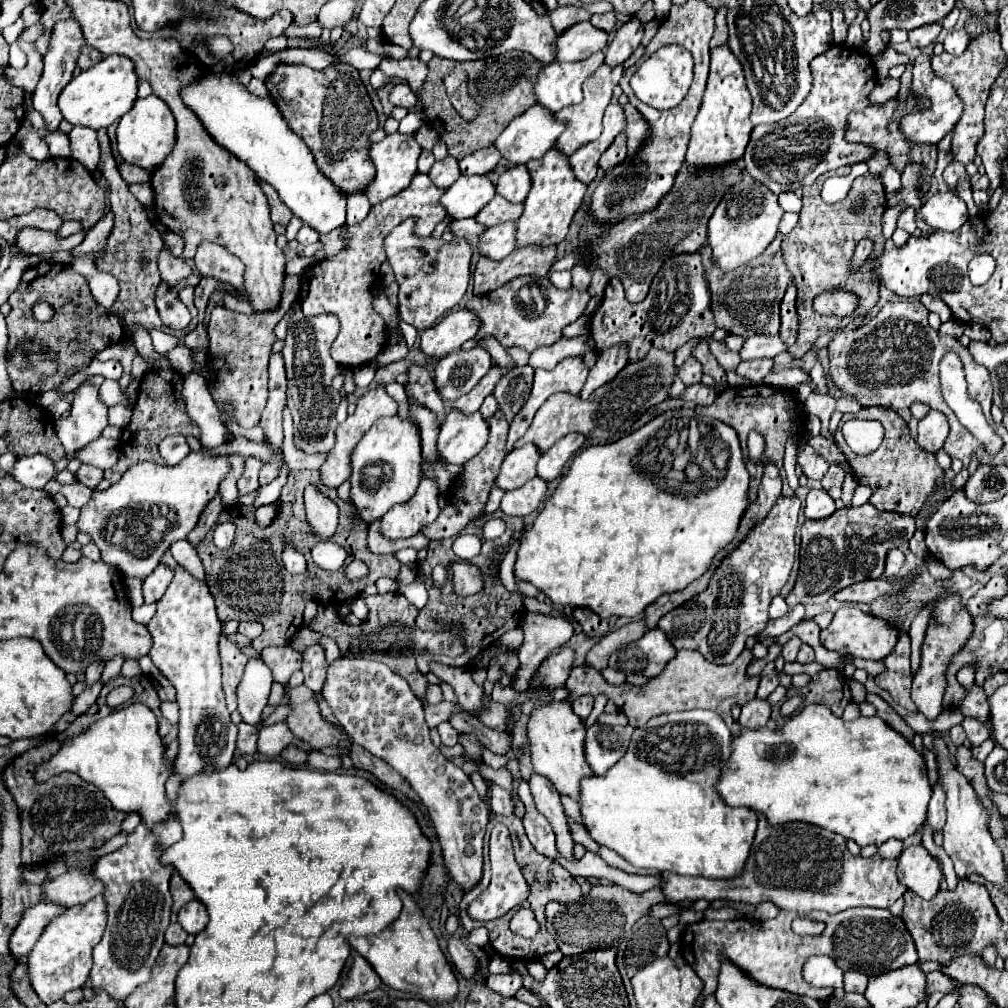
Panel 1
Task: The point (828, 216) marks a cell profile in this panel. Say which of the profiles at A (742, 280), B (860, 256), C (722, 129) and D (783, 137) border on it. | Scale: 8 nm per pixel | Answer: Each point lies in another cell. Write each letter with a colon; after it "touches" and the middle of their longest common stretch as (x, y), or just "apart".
A: touches (783, 259)
B: touches (854, 252)
C: apart
D: touches (816, 179)

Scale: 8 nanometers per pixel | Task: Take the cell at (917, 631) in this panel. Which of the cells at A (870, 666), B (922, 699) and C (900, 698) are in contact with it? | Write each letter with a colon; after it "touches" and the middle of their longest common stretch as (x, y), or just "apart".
A: apart
B: touches (924, 639)
C: touches (910, 652)

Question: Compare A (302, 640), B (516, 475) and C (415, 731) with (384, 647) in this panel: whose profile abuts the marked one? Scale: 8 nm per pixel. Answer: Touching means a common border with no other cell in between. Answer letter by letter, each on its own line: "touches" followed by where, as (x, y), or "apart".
A: touches (317, 631)
B: apart
C: touches (390, 669)

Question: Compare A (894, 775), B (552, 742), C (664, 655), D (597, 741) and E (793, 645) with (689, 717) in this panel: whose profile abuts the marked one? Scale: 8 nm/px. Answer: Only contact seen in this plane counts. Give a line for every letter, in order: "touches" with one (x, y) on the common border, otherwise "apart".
A: touches (721, 795)
B: touches (580, 784)
C: apart
D: touches (620, 758)
E: apart

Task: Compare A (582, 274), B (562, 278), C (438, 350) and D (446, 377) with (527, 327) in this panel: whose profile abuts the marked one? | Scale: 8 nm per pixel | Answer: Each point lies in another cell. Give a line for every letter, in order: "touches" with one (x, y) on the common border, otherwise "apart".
A: touches (580, 289)
B: touches (556, 286)
C: touches (477, 320)
D: touches (470, 348)

